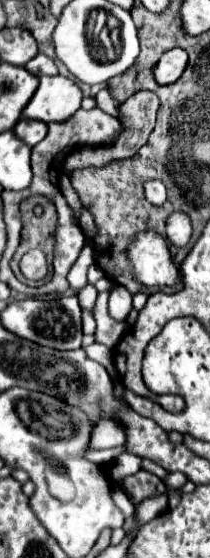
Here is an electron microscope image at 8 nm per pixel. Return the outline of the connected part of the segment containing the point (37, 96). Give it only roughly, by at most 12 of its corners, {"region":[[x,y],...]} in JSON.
{"region":[[62,75],[40,77],[22,115],[66,121],[80,109],[82,91]]}

